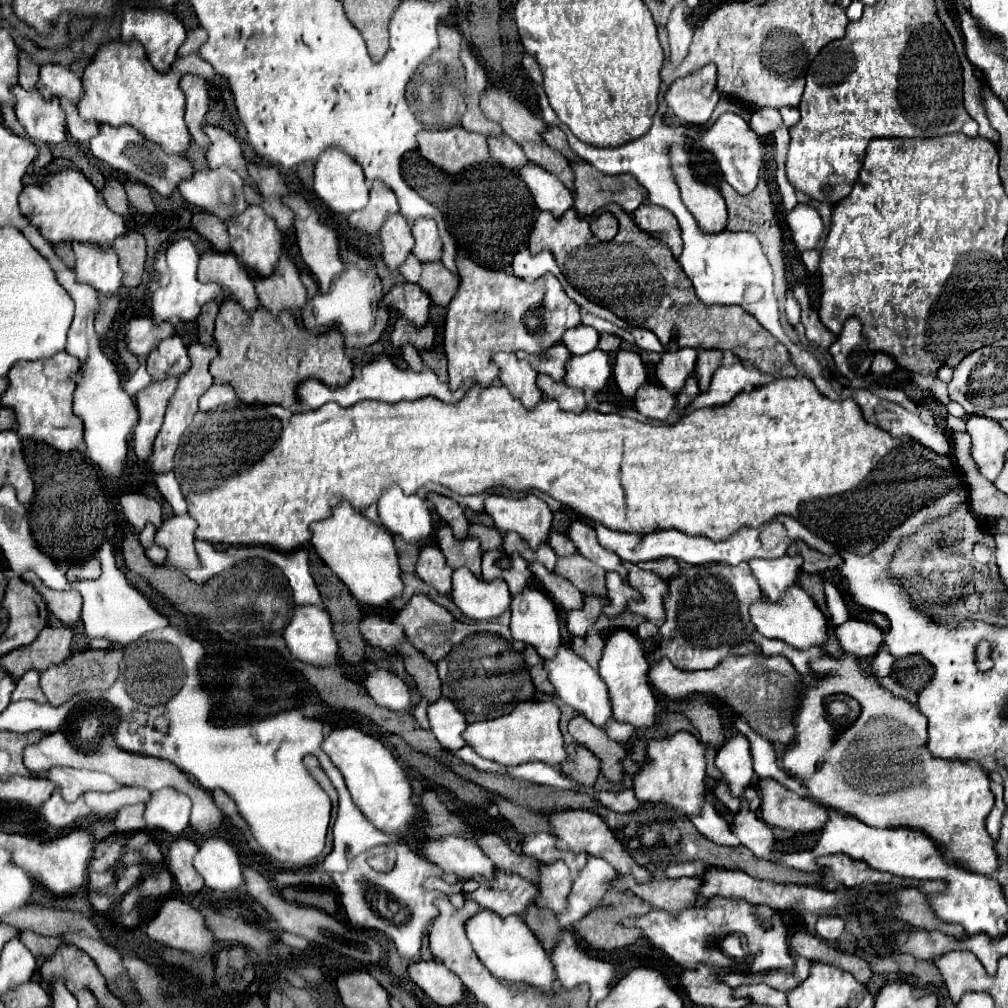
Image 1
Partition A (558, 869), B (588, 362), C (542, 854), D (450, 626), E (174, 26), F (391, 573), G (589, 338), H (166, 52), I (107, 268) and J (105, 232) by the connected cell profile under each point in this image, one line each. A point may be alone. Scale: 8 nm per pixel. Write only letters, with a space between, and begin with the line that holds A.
A
B
C
D
E H
F
G
I
J

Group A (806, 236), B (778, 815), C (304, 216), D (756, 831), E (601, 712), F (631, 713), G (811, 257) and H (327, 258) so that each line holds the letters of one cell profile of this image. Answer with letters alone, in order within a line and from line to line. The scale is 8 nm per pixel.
A
B
C H
D
E
F
G

